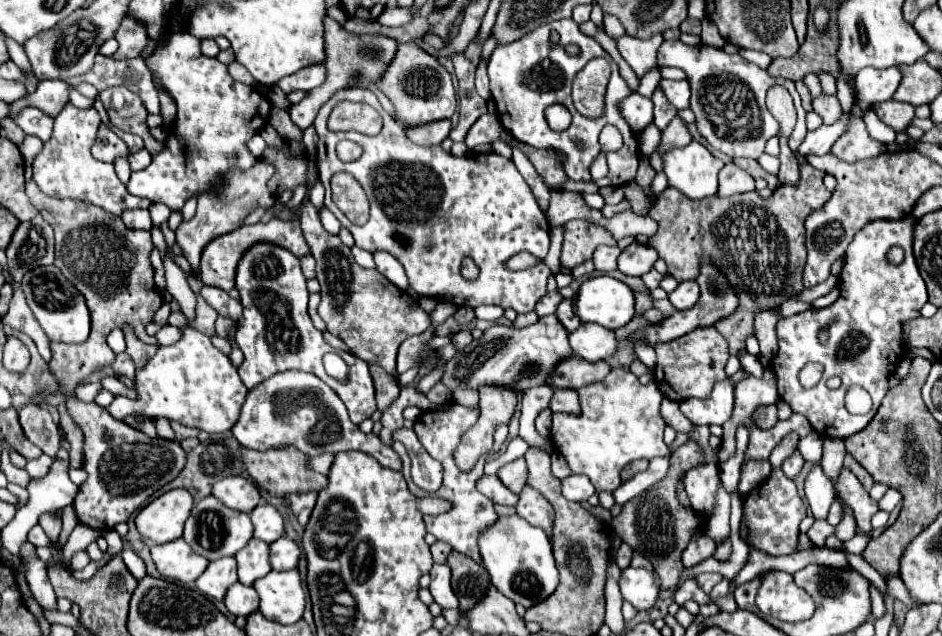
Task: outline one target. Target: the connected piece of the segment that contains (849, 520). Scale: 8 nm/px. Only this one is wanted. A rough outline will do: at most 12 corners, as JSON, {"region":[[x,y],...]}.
{"region":[[836,494],[846,516],[835,527],[835,536],[846,542],[856,535],[852,508]]}

